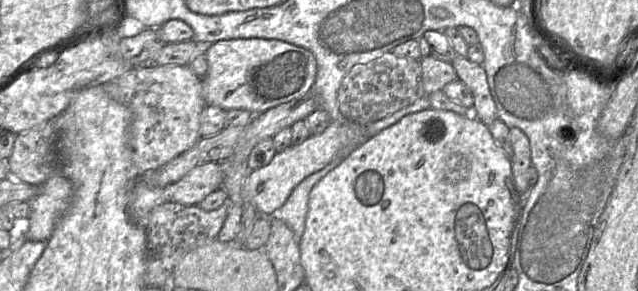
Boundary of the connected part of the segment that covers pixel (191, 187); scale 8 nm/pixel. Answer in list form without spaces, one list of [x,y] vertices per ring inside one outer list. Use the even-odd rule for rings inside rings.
[[[206,162],[198,165],[168,187],[170,201],[198,205],[211,192],[221,188],[222,178],[221,163]]]

